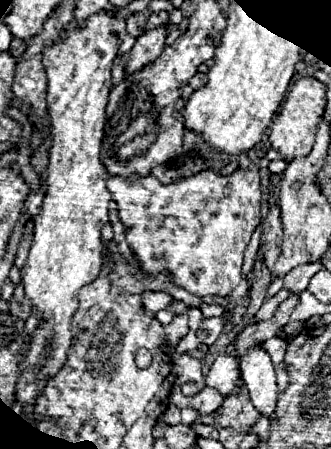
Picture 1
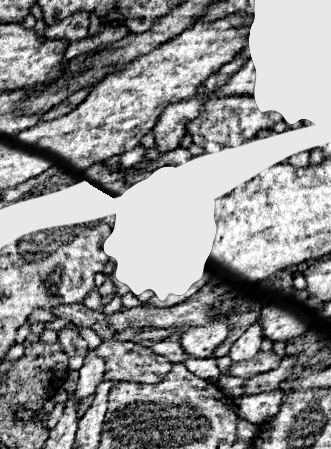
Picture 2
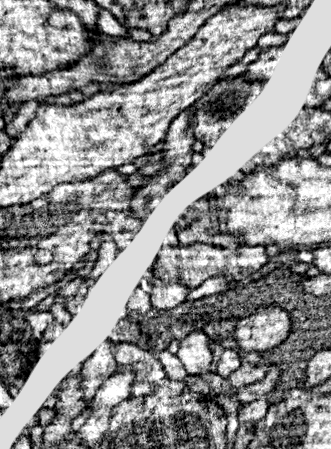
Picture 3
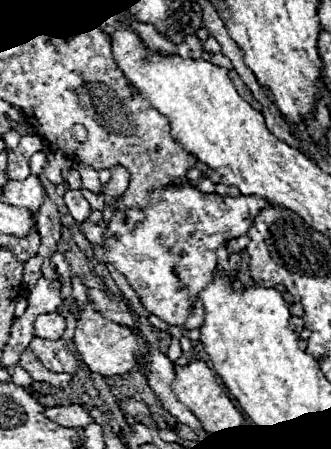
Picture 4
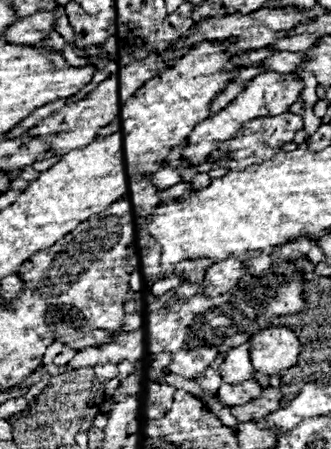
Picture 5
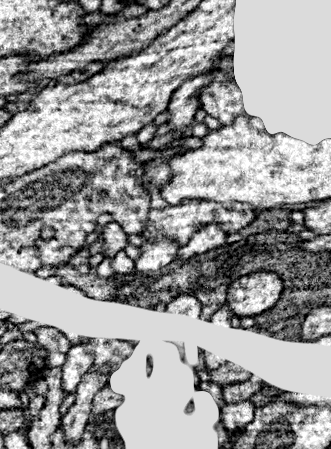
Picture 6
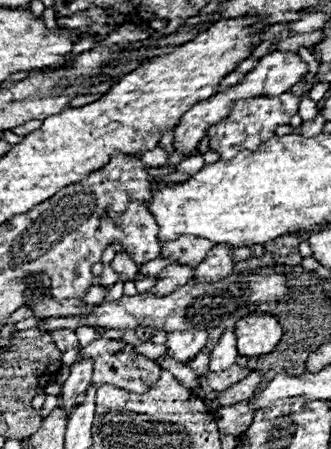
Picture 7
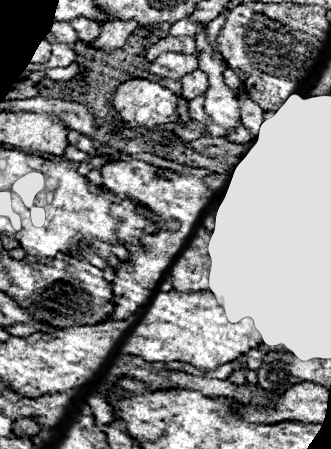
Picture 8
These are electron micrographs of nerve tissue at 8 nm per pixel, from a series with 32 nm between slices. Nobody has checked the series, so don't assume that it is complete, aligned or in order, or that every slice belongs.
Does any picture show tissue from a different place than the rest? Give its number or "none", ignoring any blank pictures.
none

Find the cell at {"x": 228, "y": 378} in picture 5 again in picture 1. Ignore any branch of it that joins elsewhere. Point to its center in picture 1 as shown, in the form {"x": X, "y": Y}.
{"x": 325, "y": 287}

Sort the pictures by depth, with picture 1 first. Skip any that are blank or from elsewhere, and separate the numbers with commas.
1, 4, 8, 3, 6, 2, 7, 5

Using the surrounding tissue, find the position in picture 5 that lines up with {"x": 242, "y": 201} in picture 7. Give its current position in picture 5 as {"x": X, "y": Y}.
{"x": 249, "y": 215}

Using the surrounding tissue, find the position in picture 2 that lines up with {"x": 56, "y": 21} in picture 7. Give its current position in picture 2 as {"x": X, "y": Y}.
{"x": 46, "y": 33}

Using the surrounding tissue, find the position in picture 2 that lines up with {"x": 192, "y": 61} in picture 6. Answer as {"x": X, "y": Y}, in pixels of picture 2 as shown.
{"x": 174, "y": 89}

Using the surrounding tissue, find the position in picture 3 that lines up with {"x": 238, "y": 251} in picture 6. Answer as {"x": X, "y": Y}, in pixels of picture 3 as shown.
{"x": 248, "y": 291}

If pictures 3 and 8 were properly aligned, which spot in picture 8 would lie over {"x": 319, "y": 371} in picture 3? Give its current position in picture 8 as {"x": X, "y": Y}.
{"x": 115, "y": 33}

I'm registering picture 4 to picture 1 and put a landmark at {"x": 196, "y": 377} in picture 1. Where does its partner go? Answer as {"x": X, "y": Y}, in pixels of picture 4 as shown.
{"x": 43, "y": 169}

